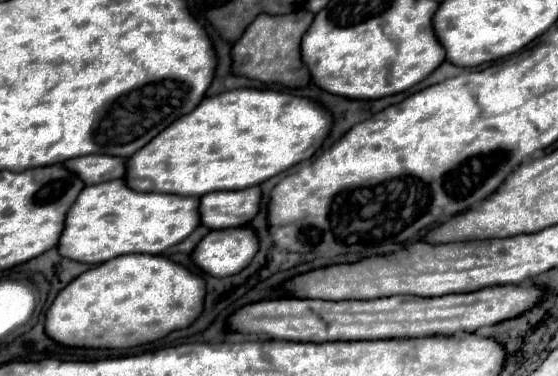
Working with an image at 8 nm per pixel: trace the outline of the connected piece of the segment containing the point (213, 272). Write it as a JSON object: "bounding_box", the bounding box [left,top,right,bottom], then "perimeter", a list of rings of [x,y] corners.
{"bounding_box":[193,228,259,278],"perimeter":[[[251,228],[211,230],[193,250],[193,264],[209,276],[225,278],[241,272],[257,254],[259,242]]]}

